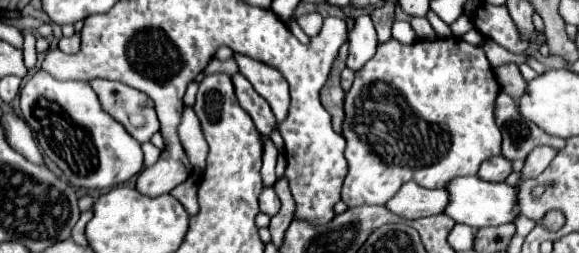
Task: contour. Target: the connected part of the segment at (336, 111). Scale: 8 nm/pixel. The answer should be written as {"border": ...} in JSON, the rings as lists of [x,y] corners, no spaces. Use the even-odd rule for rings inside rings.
{"border":[[[347,43],[339,49],[339,55],[331,67],[329,79],[321,89],[321,105],[333,117],[333,129],[337,133],[341,133],[341,123],[343,123],[343,99],[345,99],[345,95],[339,87],[339,75],[345,69],[345,59],[347,59]]]}

